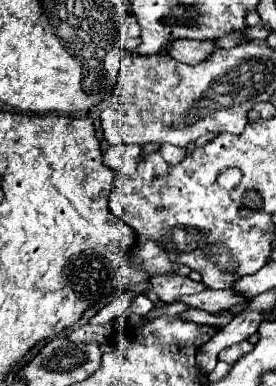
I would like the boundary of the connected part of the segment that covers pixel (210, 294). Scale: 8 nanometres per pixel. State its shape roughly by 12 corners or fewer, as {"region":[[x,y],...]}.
{"region":[[206,289],[180,297],[190,307],[220,313],[246,305],[244,293],[234,289]]}

